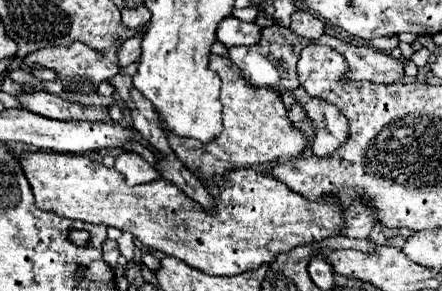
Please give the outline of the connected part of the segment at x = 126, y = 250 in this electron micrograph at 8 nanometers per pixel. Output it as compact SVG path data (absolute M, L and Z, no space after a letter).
M123 232L122 236L117 240L121 254L128 260L132 261L135 253L134 237L129 232Z

